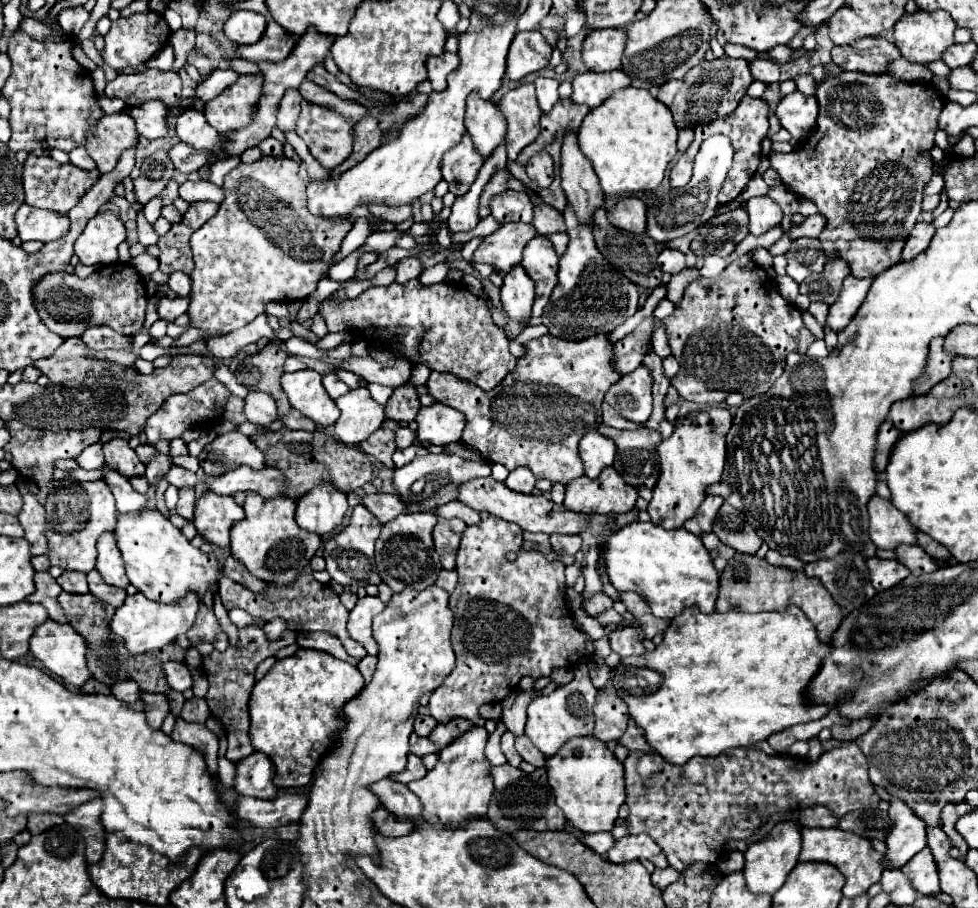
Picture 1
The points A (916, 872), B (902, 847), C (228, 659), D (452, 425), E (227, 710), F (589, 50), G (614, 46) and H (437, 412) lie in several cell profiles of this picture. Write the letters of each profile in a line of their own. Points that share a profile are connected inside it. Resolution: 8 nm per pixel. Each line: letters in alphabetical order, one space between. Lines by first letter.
A
B
C E
D H
F G

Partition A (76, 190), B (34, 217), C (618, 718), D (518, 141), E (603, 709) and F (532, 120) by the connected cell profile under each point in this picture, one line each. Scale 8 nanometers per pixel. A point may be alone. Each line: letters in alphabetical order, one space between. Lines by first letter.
A
B
C E
D F

